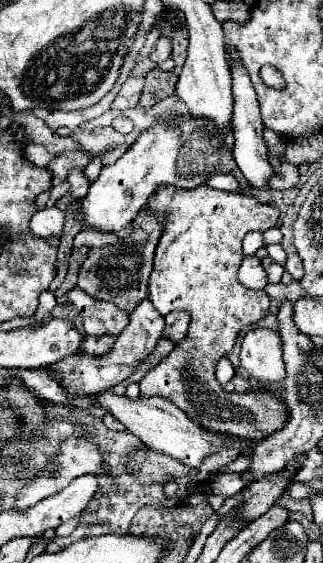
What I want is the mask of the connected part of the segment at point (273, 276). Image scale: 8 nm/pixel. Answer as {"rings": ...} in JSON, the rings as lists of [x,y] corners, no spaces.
{"rings":[[[270,257],[262,259],[262,265],[264,265],[264,271],[266,271],[266,275],[268,275],[268,281],[270,281],[270,283],[280,283],[284,269],[282,269],[278,263],[274,263]]]}

